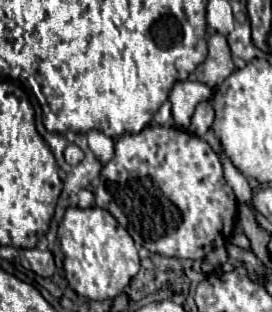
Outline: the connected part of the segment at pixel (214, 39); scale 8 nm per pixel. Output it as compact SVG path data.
M214 34L208 40L208 56L196 68L196 78L206 86L218 86L226 76L234 72L234 62L230 56L228 42L222 34Z

